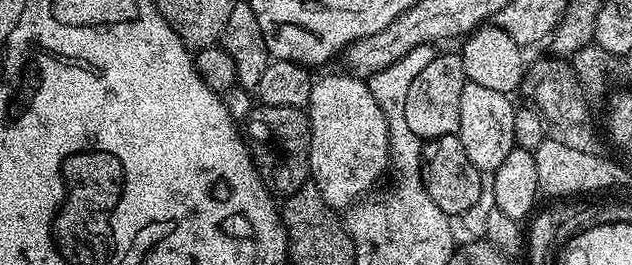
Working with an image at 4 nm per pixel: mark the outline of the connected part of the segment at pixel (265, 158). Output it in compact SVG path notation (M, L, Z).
M267 104L255 106L244 121L244 139L262 181L275 197L290 196L310 180L312 134L309 115L303 109Z

